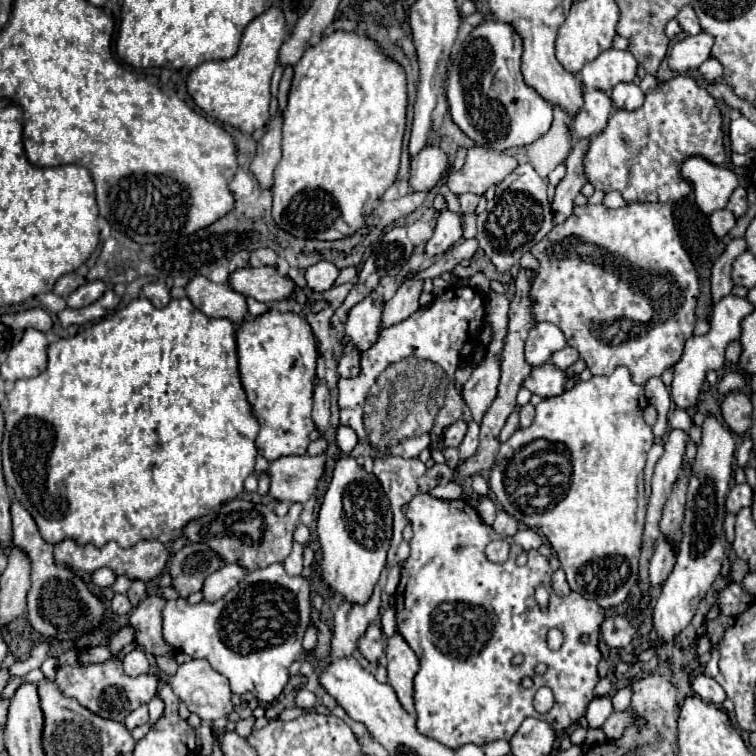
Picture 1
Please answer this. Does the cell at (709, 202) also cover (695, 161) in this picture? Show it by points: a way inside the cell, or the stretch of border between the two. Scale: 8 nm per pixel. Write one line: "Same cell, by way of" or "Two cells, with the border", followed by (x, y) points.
Same cell, by way of (701, 182)

